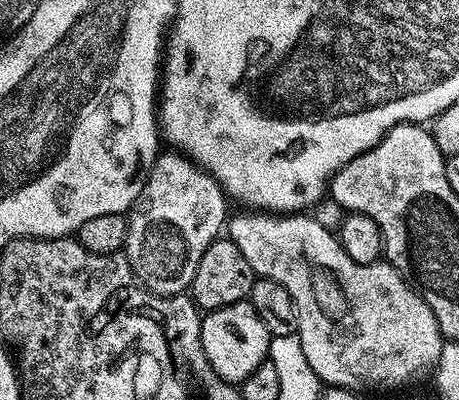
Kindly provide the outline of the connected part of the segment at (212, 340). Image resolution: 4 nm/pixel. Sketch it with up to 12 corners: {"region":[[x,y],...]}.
{"region":[[252,300],[208,310],[203,351],[224,381],[267,360],[271,334]]}

